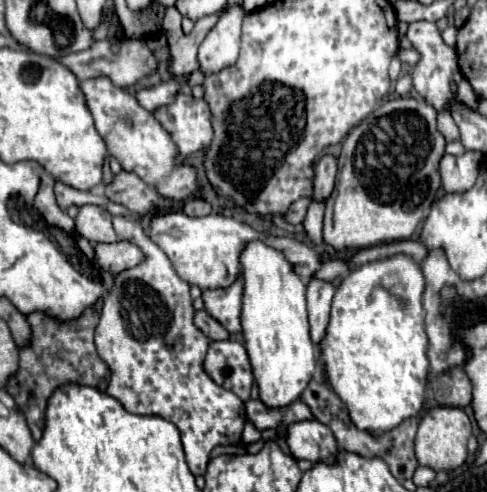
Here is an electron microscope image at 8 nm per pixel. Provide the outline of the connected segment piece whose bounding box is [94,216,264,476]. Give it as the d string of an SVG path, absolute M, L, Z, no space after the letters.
M116 216L114 230L118 234L118 240L128 240L128 242L136 244L144 252L144 260L136 268L128 268L128 270L116 274L112 292L108 292L108 296L104 298L100 322L94 332L94 344L96 344L98 356L110 368L110 382L108 382L106 392L112 398L116 398L128 412L156 414L156 416L162 416L164 420L172 422L180 432L186 462L194 476L206 474L210 452L216 446L236 444L236 446L244 446L248 454L260 452L264 446L262 440L254 442L254 444L242 442L242 428L246 422L244 402L234 392L214 384L202 368L210 340L194 326L194 308L192 308L192 298L190 298L190 286L178 278L168 256L146 236L144 228L138 222Z

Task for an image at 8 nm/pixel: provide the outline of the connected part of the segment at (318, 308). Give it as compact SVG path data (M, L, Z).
M314 276L308 280L308 320L310 320L310 334L314 344L318 344L326 332L334 290L336 288L332 282Z

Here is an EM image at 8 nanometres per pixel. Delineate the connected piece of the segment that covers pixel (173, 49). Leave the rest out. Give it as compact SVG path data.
M168 8L164 14L164 24L162 30L166 32L168 44L170 44L170 60L172 60L172 72L174 74L190 74L198 70L198 60L196 60L196 50L204 36L212 30L216 20L224 14L224 8L212 16L204 16L194 24L194 30L186 36L180 30L180 12L176 8Z

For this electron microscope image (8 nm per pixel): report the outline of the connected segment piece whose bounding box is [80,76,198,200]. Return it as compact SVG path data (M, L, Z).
M106 76L80 80L80 90L94 118L96 130L106 142L108 154L114 156L126 172L138 174L146 184L156 182L158 192L170 200L186 200L196 194L196 170L174 160L174 142L170 140L168 132L160 126L152 112L138 104L130 92L116 88Z

